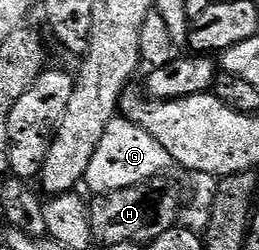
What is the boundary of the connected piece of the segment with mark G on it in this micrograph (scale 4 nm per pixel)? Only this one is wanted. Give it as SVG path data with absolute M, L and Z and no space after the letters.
M117 117L105 125L105 133L97 145L97 153L93 153L93 161L89 161L89 169L85 173L83 183L91 190L92 196L104 195L117 189L125 189L129 185L144 183L150 179L160 178L173 164L169 153L145 129L128 119Z

